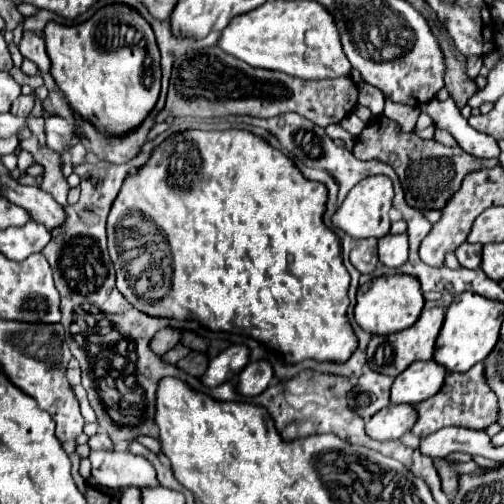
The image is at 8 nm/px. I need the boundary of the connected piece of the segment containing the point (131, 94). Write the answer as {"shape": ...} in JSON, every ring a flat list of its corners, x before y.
{"shape":[[125,3,105,5,95,11,95,15,77,25,63,25,49,21,43,29,47,55,51,59,51,75,65,93,69,105,85,119,95,123,101,131,109,135,123,135,147,117,155,107,159,89,161,89,161,67,159,67,159,49,155,45,155,35,147,19]]}

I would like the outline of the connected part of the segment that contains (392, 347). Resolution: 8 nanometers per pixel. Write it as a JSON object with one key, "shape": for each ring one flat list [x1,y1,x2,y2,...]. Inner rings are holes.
{"shape":[[429,307,429,309,423,309,423,313,419,315,417,323,411,325,409,329,403,329,399,333,391,333,391,335,375,335,375,337,371,337,371,341,367,345,367,365,377,373,397,377,413,361,431,359,435,339,439,335,439,329,441,329,441,323,443,323,443,315,445,315,443,307]]}

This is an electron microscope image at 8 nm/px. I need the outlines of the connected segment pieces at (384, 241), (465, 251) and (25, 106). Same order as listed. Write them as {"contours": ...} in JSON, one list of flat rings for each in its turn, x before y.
{"contours":[[[407,233,403,235,387,235,379,239,379,261,387,267,401,267,407,263,409,257,409,245,407,245]],[[465,241,463,245,457,247,455,255,457,255,457,259,459,259,459,263,463,267,467,267,467,269,479,269,479,265,481,265,481,251,483,251,483,245,479,245,479,243,467,243]],[[21,95,21,97,15,99,11,111,25,117,25,115,29,115,33,111,33,107,35,107,35,97,33,95]]]}

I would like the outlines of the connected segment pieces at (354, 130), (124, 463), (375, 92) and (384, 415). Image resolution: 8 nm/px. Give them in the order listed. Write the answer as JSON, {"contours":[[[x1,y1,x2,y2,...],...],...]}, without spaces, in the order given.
{"contours":[[[351,113,351,117,345,117,345,119,341,121,341,127,343,127,345,131,349,131,353,137,357,137,357,135,365,129,365,123,363,123,355,113]],[[91,451,89,455,93,465,93,477,99,485,113,489,115,499,121,499,123,493,117,493,125,487,147,489,147,485,159,485,153,465,127,451]],[[365,81,357,83,357,89,359,89,359,105,369,107,373,115,383,115,383,105,385,105,383,91]],[[387,405,365,423,365,431,371,439,391,441,401,439,417,421,417,411,411,405]]]}

